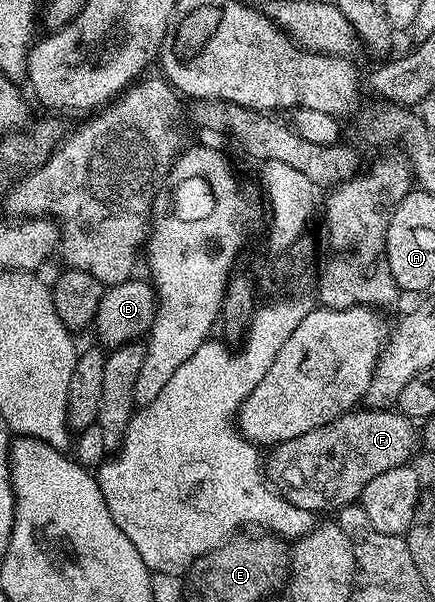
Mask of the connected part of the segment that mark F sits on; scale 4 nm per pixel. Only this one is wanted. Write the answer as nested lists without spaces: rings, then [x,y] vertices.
[[[361,407],[356,411],[342,413],[341,416],[336,417],[331,423],[327,423],[323,427],[315,427],[315,431],[307,431],[307,435],[299,435],[295,439],[287,439],[281,445],[272,446],[270,455],[268,454],[267,460],[264,462],[263,469],[267,474],[270,485],[274,486],[281,496],[292,503],[295,507],[305,509],[309,513],[317,515],[320,514],[320,509],[329,509],[332,505],[336,507],[344,507],[346,505],[354,504],[360,498],[363,487],[367,487],[367,483],[371,483],[371,479],[375,479],[375,475],[383,475],[383,471],[391,471],[400,465],[409,465],[412,462],[413,452],[416,451],[417,445],[419,449],[419,433],[413,430],[414,422],[408,417],[404,417],[399,412],[394,411],[392,408],[388,409],[374,409],[372,407]]]

